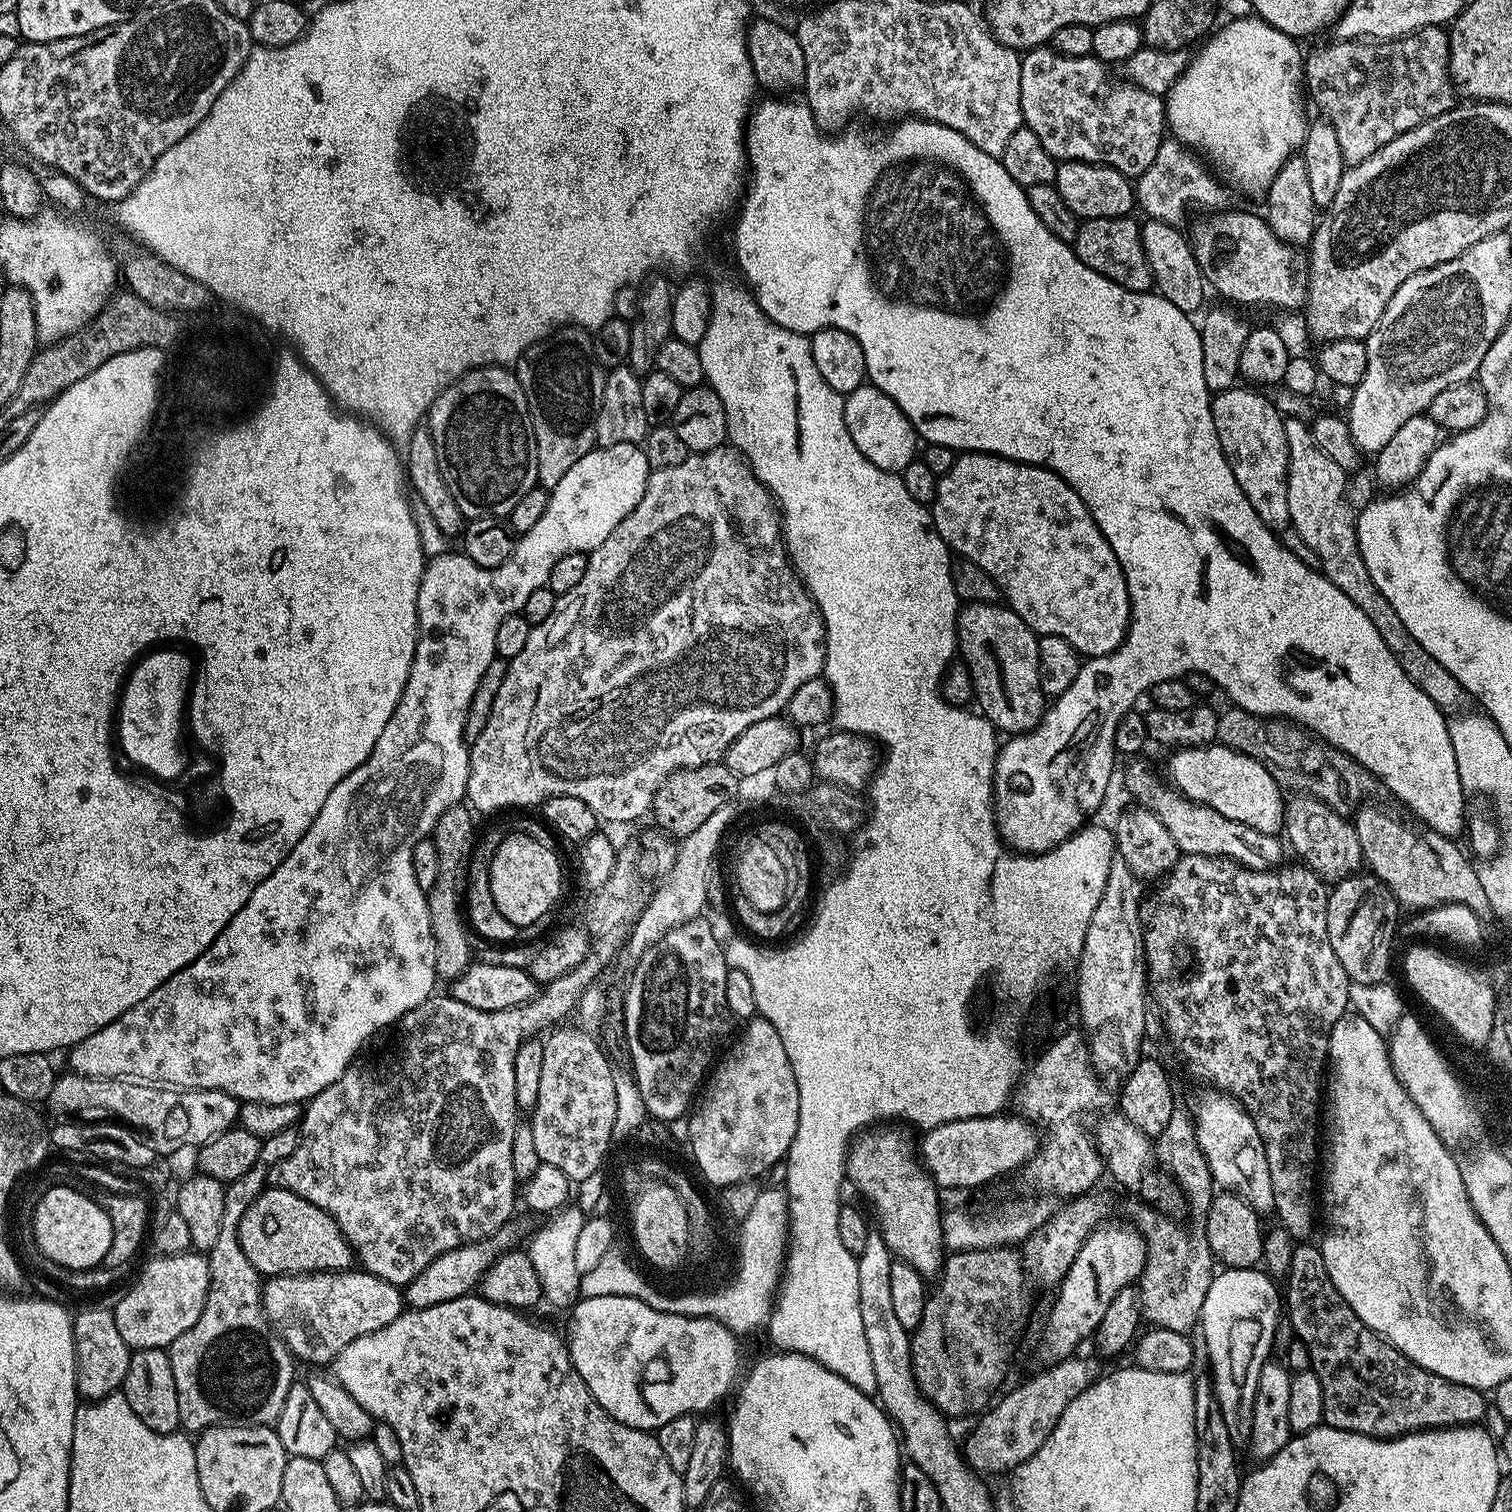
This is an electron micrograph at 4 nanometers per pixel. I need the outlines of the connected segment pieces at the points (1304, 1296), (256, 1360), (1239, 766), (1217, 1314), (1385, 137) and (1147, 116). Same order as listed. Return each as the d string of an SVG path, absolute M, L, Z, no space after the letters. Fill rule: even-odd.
M1300 1242L1293 1250L1286 1277L1286 1315L1293 1323L1295 1339L1301 1340L1310 1350L1311 1371L1322 1382L1322 1406L1324 1424L1329 1428L1374 1436L1378 1440L1394 1440L1425 1430L1454 1429L1457 1426L1476 1426L1484 1416L1485 1393L1479 1388L1454 1384L1441 1376L1419 1368L1413 1360L1406 1359L1393 1344L1371 1332L1350 1310L1350 1306L1338 1294L1334 1282L1328 1276L1324 1259L1315 1243Z
M287 1128L267 1137L261 1143L258 1162L250 1166L242 1178L231 1181L224 1189L226 1210L222 1214L222 1227L218 1233L218 1242L214 1242L208 1256L212 1287L208 1289L206 1306L198 1322L194 1322L194 1326L190 1326L190 1330L186 1330L186 1334L182 1334L167 1349L170 1366L174 1370L174 1386L178 1390L180 1428L185 1433L199 1434L207 1428L220 1428L223 1424L246 1424L253 1428L275 1425L276 1419L282 1414L286 1394L290 1394L290 1386L297 1379L296 1368L292 1365L294 1357L288 1351L283 1336L265 1315L262 1277L250 1258L246 1258L246 1250L242 1250L240 1223L242 1216L264 1192L270 1180L270 1170L275 1169L280 1161L290 1158L299 1144L296 1128Z
M1219 742L1202 748L1181 748L1168 760L1175 791L1185 800L1191 800L1247 828L1267 836L1276 836L1284 827L1285 793L1273 776L1254 758L1226 748Z
M1227 1267L1222 1271L1213 1277L1207 1288L1200 1311L1200 1331L1212 1366L1210 1374L1217 1396L1236 1396L1240 1392L1240 1400L1244 1403L1244 1408L1225 1406L1222 1410L1233 1447L1242 1448L1242 1445L1245 1447L1251 1441L1258 1378L1274 1348L1273 1336L1282 1310L1282 1298L1278 1296L1277 1283L1263 1269Z
M1443 27L1424 28L1421 32L1415 32L1401 40L1389 40L1381 43L1379 46L1371 46L1368 44L1360 44L1357 46L1336 46L1325 56L1320 56L1306 70L1306 88L1318 103L1324 107L1323 113L1327 116L1335 126L1338 134L1338 143L1344 155L1345 165L1351 166L1363 162L1363 160L1373 159L1392 139L1403 137L1405 132L1414 130L1420 124L1426 123L1428 120L1433 120L1436 116L1441 116L1442 113L1449 111L1453 107L1452 96L1454 97L1453 89L1450 87L1450 77L1448 74L1448 32Z
M1051 46L1027 49L1020 69L1024 123L1038 134L1042 146L1046 146L1057 162L1081 160L1087 164L1104 164L1129 178L1139 178L1143 172L1150 170L1150 162L1154 162L1160 144L1166 139L1165 97L1150 94L1150 90L1128 78L1112 80L1108 73L1111 72L1109 65L1097 56L1066 56Z

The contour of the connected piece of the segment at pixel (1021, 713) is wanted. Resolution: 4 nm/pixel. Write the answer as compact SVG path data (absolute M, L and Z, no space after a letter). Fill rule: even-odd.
M970 604L961 611L958 652L974 678L979 711L1001 733L1030 733L1044 718L1046 697L1040 688L1039 645L1037 633L1007 606Z

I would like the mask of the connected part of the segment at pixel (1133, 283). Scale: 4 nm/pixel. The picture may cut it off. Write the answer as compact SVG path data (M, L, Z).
M1131 215L1105 220L1086 220L1081 223L1076 236L1076 257L1090 270L1110 278L1118 286L1131 292L1146 292L1153 287L1154 275L1148 262L1148 250L1144 247L1141 225L1132 221Z

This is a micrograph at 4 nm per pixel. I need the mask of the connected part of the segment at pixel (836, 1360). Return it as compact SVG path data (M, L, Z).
M833 1194L830 1203L818 1210L821 1220L808 1214L804 1224L800 1224L799 1211L789 1211L786 1263L766 1331L777 1349L809 1356L846 1378L850 1386L875 1397L878 1389L874 1362L870 1362L870 1346L866 1342L866 1330L862 1330L862 1310L858 1302L857 1253L846 1250L842 1238L838 1238L841 1203L841 1197Z

